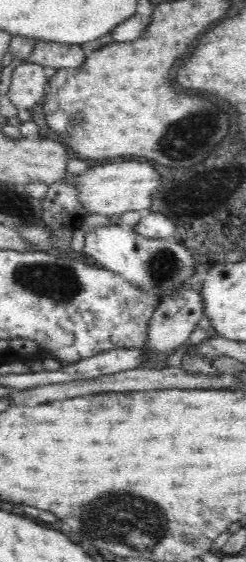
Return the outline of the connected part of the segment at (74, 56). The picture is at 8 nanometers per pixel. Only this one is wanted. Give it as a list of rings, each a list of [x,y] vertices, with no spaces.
[[[39,42],[35,50],[25,58],[25,62],[51,68],[77,68],[85,62],[83,50],[79,44],[59,42]]]

